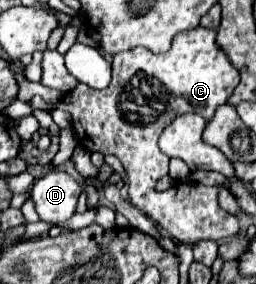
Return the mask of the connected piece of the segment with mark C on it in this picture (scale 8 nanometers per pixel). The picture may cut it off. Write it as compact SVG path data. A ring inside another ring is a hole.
M199 26L177 34L171 48L163 54L153 54L145 48L119 52L113 58L113 78L105 90L77 84L77 88L67 92L57 104L33 98L31 106L41 110L51 110L53 106L67 110L73 118L79 144L87 152L117 156L129 176L129 202L157 222L165 234L179 242L197 242L205 238L221 240L237 234L239 222L235 214L219 206L217 186L188 182L188 185L176 184L163 192L157 190L157 180L169 174L170 161L159 150L157 138L177 114L195 112L209 120L215 108L227 102L237 84L239 72L215 44L215 30Z

